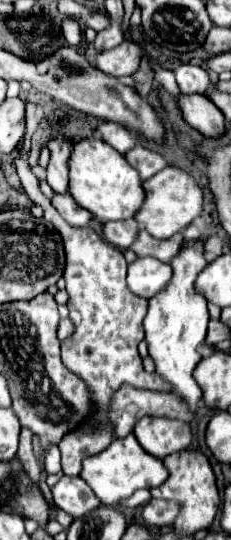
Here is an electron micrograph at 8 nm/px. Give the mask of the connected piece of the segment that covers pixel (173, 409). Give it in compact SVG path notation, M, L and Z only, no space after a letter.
M123 384L109 402L107 418L113 426L115 438L123 438L131 434L137 420L143 416L167 416L177 418L183 422L189 422L193 414L189 408L185 408L185 402L175 398L169 392L153 392L153 390L141 390Z

